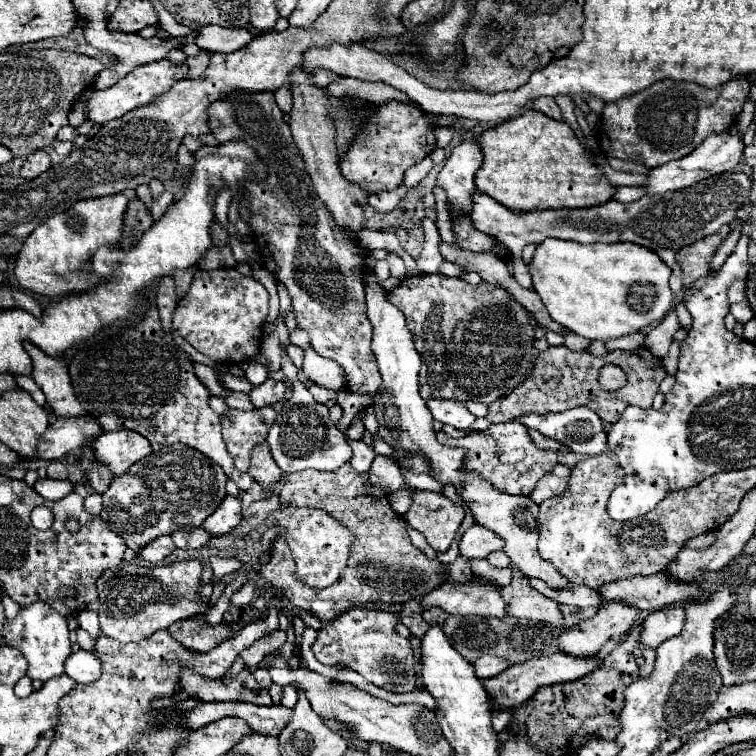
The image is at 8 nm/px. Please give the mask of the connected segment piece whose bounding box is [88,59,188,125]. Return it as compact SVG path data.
M166 59L162 61L152 61L152 63L146 63L146 65L140 65L136 69L132 69L126 77L122 77L116 85L108 87L108 89L94 89L92 91L92 97L88 99L88 119L92 123L106 123L106 121L112 121L112 119L118 119L122 117L124 113L132 111L132 109L138 109L142 105L150 105L154 103L162 93L166 93L174 81L180 81L188 75L188 65L186 63L180 63L180 65L174 65Z

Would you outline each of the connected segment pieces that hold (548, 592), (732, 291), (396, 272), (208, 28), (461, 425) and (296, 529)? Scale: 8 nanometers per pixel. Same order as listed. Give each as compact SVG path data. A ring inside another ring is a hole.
M530 579L530 585L544 593L550 599L556 599L560 605L572 605L572 607L598 607L600 605L600 595L594 589L588 589L586 585L568 585L566 589L550 589L544 581L540 579Z
M736 281L730 285L728 289L728 299L730 303L740 303L746 299L746 283L744 281Z
M390 253L390 255L388 255L388 259L390 259L390 273L392 273L394 277L406 277L406 271L404 271L404 261L400 259L400 255Z
M204 25L198 29L194 43L210 53L232 53L242 49L254 39L248 29L226 29L218 25Z
M430 399L428 409L432 417L440 423L448 423L460 431L466 431L474 425L476 417L460 403L460 401L446 401L446 399Z
M282 507L274 513L270 513L264 521L260 521L260 525L256 525L250 533L246 543L256 543L260 539L260 535L270 529L276 527L278 535L280 531L284 531L286 535L286 545L292 551L292 557L296 561L296 579L316 587L316 589L324 589L328 585L334 585L340 575L346 569L348 557L350 557L350 549L356 541L354 533L348 531L348 527L344 527L340 521L336 521L334 517L330 517L326 511L322 509L310 509L310 507Z

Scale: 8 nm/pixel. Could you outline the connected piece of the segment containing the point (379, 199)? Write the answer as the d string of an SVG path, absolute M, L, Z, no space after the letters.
M398 187L398 189L394 189L394 191L386 191L386 193L378 193L378 195L370 195L370 199L368 199L368 203L376 209L376 211L380 211L380 213L388 213L388 211L392 211L398 203L400 203L400 199L406 195L406 187Z

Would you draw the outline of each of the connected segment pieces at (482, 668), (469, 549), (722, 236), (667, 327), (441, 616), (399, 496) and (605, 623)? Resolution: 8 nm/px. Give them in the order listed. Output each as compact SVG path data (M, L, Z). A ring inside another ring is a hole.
M482 655L474 661L474 669L476 669L476 677L484 681L486 677L494 677L504 669L508 669L508 661L494 655Z
M472 525L460 539L460 555L468 559L484 559L488 553L502 549L504 539L486 529L484 525Z
M725 225L718 233L704 237L692 245L686 245L678 251L676 261L682 267L682 281L684 287L690 287L696 279L704 277L710 269L710 261L716 253L716 249L722 245L722 242L727 238L731 229Z
M668 313L658 327L654 327L648 335L646 335L646 347L656 355L656 357L664 357L668 353L668 347L672 343L674 333L678 331L678 317L676 313Z
M430 607L422 613L422 617L428 621L428 623L444 623L448 613L442 609L442 607Z
M396 491L396 493L390 495L388 501L390 501L392 509L394 509L398 515L404 515L404 513L408 511L408 505L410 505L410 497L408 497L408 493L400 493L400 491Z
M624 601L602 603L592 619L580 621L576 627L560 635L560 651L578 657L596 655L608 639L628 635L630 629L640 621L640 617L642 611Z

